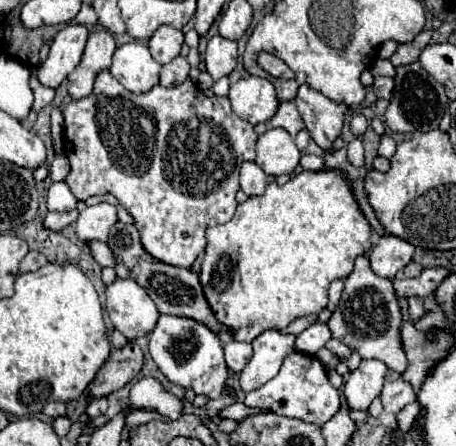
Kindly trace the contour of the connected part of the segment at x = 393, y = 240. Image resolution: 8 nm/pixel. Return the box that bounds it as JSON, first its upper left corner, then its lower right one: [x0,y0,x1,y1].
[369,234,415,278]

